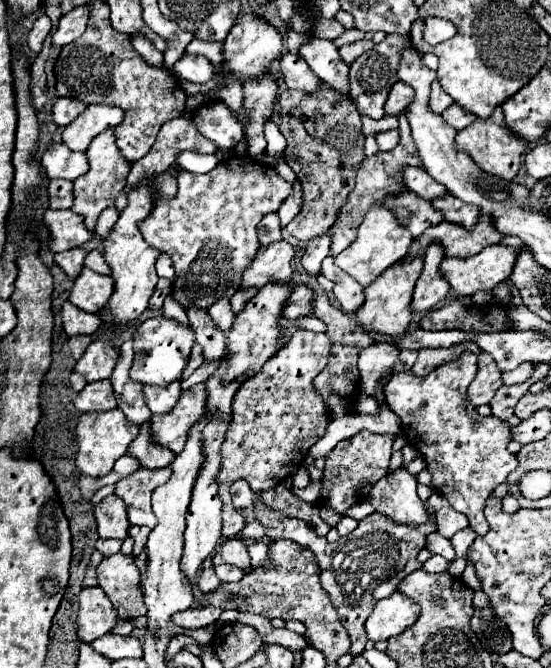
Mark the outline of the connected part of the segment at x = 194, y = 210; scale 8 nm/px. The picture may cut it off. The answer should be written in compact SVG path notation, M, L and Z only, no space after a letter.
M230 157L204 175L176 171L176 183L176 195L172 199L156 199L150 215L138 227L146 243L156 247L158 251L168 253L174 263L174 301L178 301L184 309L208 309L218 299L232 297L240 289L242 271L246 271L260 247L256 237L256 225L264 217L264 213L278 211L282 201L292 193L292 185L286 183L276 171L272 171L272 167L262 167L250 157Z

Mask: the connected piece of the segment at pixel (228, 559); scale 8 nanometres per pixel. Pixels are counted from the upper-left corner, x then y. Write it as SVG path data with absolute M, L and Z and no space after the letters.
M226 539L214 553L212 557L214 565L234 565L240 567L242 571L250 569L250 557L246 551L246 543L242 539Z

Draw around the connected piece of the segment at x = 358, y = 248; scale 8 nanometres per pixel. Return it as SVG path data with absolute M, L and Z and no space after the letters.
M374 205L366 213L364 221L360 223L354 243L350 247L346 247L340 255L336 255L336 265L340 269L344 269L348 275L352 275L362 287L366 287L380 273L384 273L390 265L398 263L406 255L406 251L412 245L412 241L414 239L412 239L410 231L406 231L388 209L384 209L382 205Z

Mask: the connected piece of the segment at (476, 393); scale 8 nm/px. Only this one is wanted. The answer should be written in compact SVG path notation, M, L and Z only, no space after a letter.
M490 353L478 355L478 375L468 387L468 397L474 407L490 403L494 393L502 387L502 371L498 369L494 357Z

